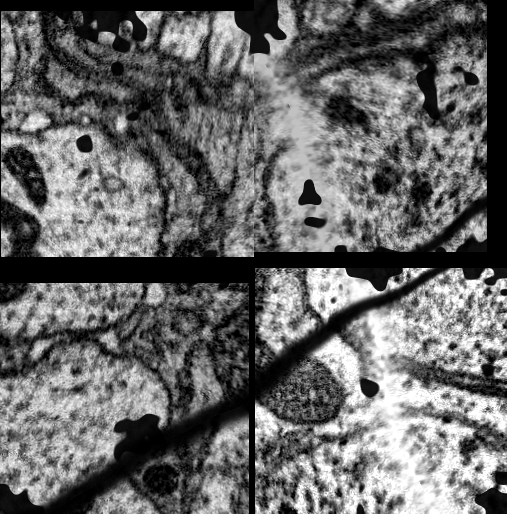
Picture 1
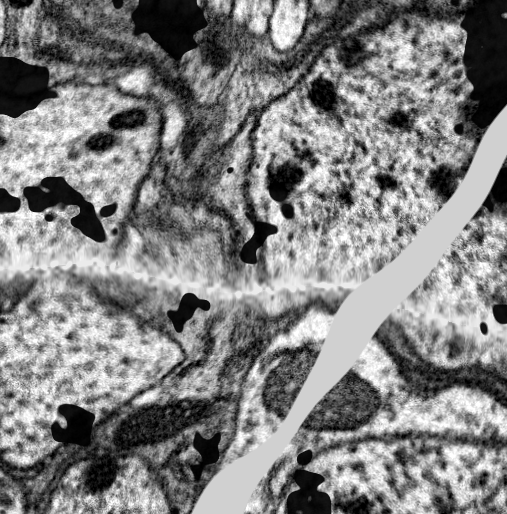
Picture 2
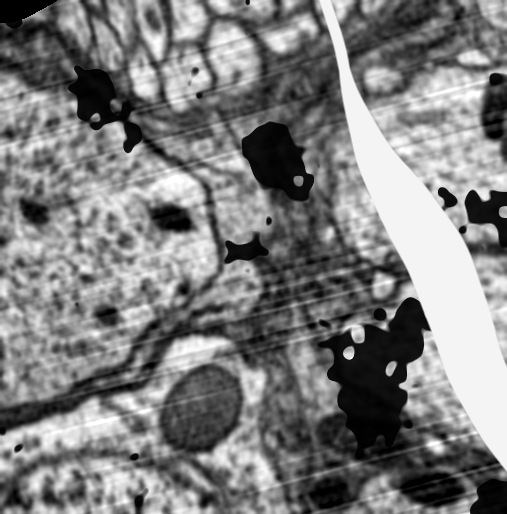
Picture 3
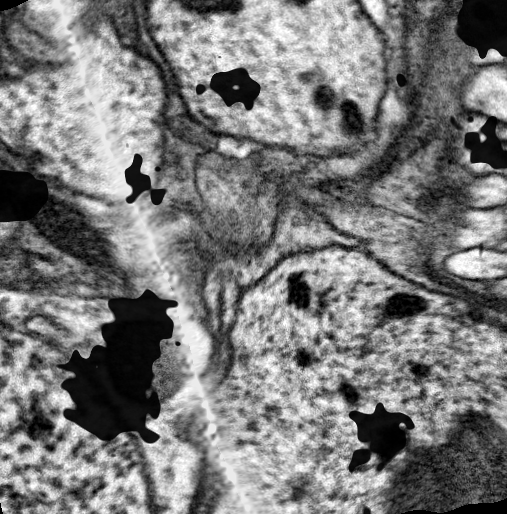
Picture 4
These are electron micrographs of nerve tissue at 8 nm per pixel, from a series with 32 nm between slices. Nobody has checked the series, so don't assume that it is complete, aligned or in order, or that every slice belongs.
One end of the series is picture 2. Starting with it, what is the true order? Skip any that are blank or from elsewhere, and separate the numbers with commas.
2, 4, 1, 3

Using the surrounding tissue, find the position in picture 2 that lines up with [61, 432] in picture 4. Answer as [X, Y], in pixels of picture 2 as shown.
[373, 493]

